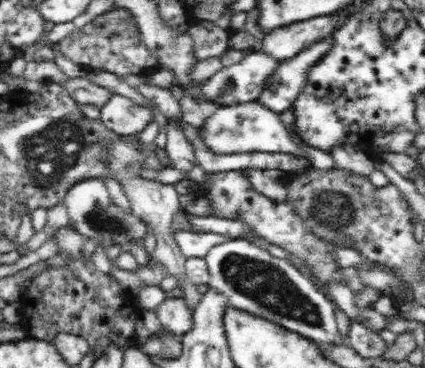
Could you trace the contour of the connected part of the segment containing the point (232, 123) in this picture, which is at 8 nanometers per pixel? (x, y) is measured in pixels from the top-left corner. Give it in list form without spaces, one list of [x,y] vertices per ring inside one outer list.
[[[258,100],[217,107],[199,128],[201,139],[216,154],[243,154],[243,152],[271,152],[303,157],[301,146],[291,139],[279,113],[265,108]]]

